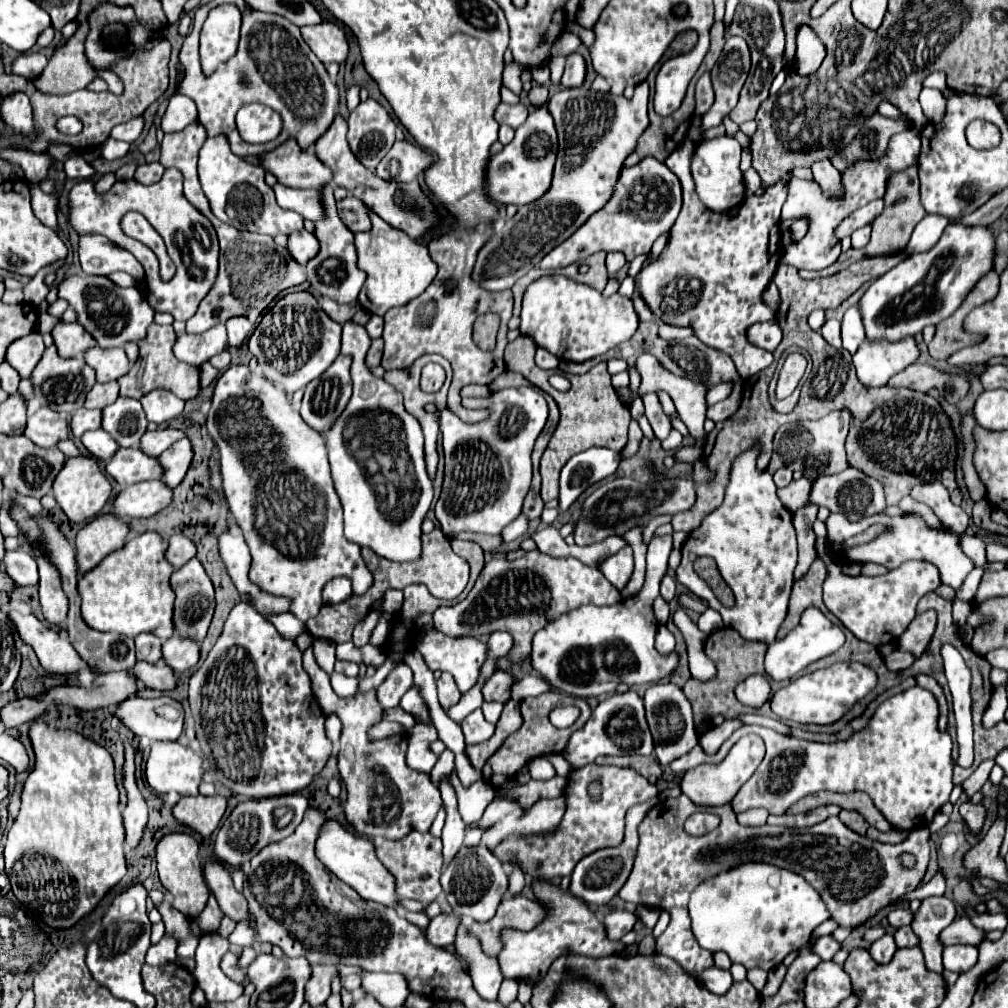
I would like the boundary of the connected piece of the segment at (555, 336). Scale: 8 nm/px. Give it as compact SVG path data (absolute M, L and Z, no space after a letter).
M545 275L535 279L523 295L523 311L521 311L521 335L529 335L538 347L547 349L561 361L583 363L593 357L605 355L609 349L617 347L623 341L629 341L637 331L639 317L633 309L633 301L619 293L611 297L603 297L601 291L593 289L587 283L573 281L565 275Z

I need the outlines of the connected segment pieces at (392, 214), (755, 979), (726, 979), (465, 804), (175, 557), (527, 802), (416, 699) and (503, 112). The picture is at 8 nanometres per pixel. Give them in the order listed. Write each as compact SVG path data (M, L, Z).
M337 115L335 123L329 127L329 131L323 135L323 139L319 139L319 143L315 143L317 157L333 171L333 181L339 187L345 187L353 197L363 199L363 203L367 203L383 221L387 221L389 225L405 231L407 235L411 235L411 239L421 237L423 233L427 233L431 227L435 227L439 223L433 203L421 191L417 181L393 183L393 181L379 179L375 173L365 169L359 163L359 159L351 153L345 135L347 135L347 121L341 115Z
M759 967L749 969L749 971L747 971L747 981L749 981L757 991L761 991L763 985L767 983L767 973L765 973L763 969L759 969Z
M709 967L703 975L701 975L701 981L703 981L703 985L709 989L709 991L713 991L713 993L717 993L717 995L723 995L723 993L727 993L729 991L729 987L731 987L731 983L733 983L733 977L731 977L731 973L729 971L723 971L723 969L719 969L719 967Z
M457 771L451 773L451 783L455 783L455 791L459 791L459 813L467 825L477 823L485 811L485 807L495 799L495 789L487 781L477 781L469 789L459 783Z
M177 533L169 539L169 549L167 549L167 561L173 567L183 567L189 559L197 555L197 545L185 537L183 533Z
M555 775L549 781L529 781L529 783L519 785L515 789L515 799L519 799L519 803L523 807L531 807L539 799L555 799L555 797L561 797L565 785L567 785L567 779L563 779L559 775Z
M411 687L403 699L401 699L401 707L415 716L417 723L425 723L425 725L433 725L431 721L431 713L429 713L429 705L425 703L425 699L419 695L417 687Z
M501 103L497 107L497 111L495 111L497 123L501 123L501 125L505 123L505 125L509 125L513 129L521 127L527 121L527 115L529 115L529 111L523 105L505 105L505 103Z

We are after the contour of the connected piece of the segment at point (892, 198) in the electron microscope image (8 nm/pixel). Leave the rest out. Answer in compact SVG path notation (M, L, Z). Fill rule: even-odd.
M909 169L907 173L899 173L899 175L891 177L891 183L889 183L887 195L885 195L885 203L887 203L887 209L879 215L879 219L875 219L871 241L863 249L865 255L867 253L869 255L875 255L875 253L901 253L907 247L915 225L925 217L925 209L919 203L919 177L917 177L915 169Z

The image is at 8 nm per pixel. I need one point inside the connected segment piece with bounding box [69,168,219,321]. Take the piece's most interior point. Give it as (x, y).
(184, 230)

